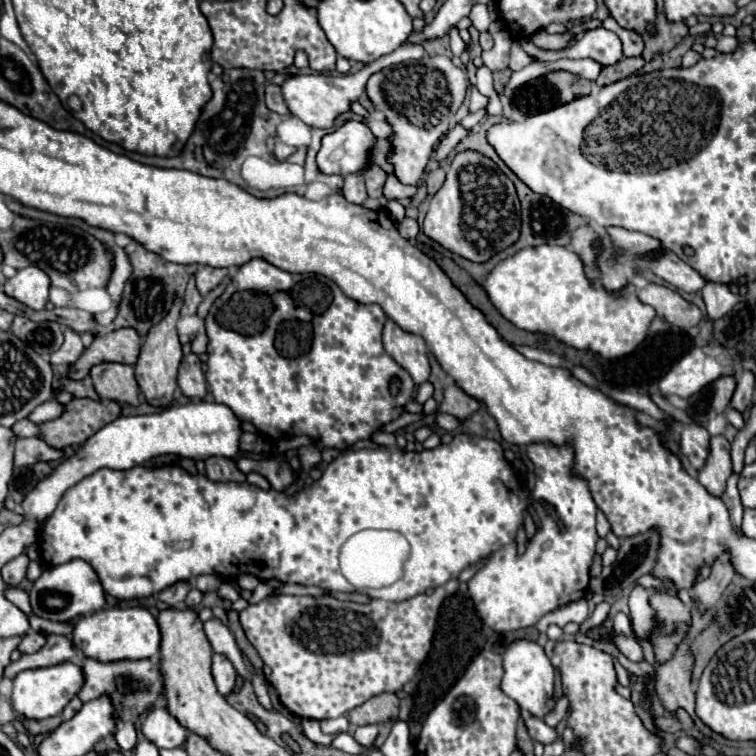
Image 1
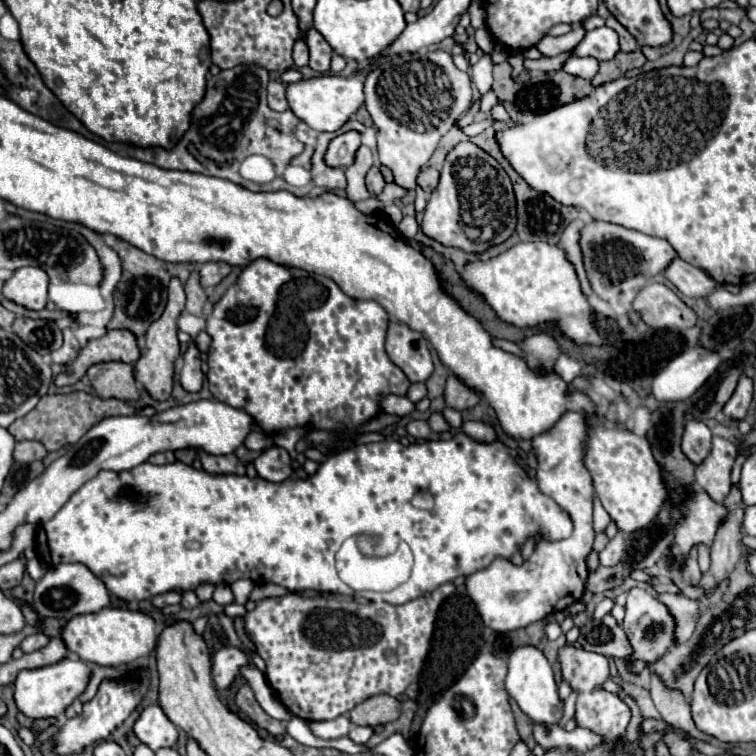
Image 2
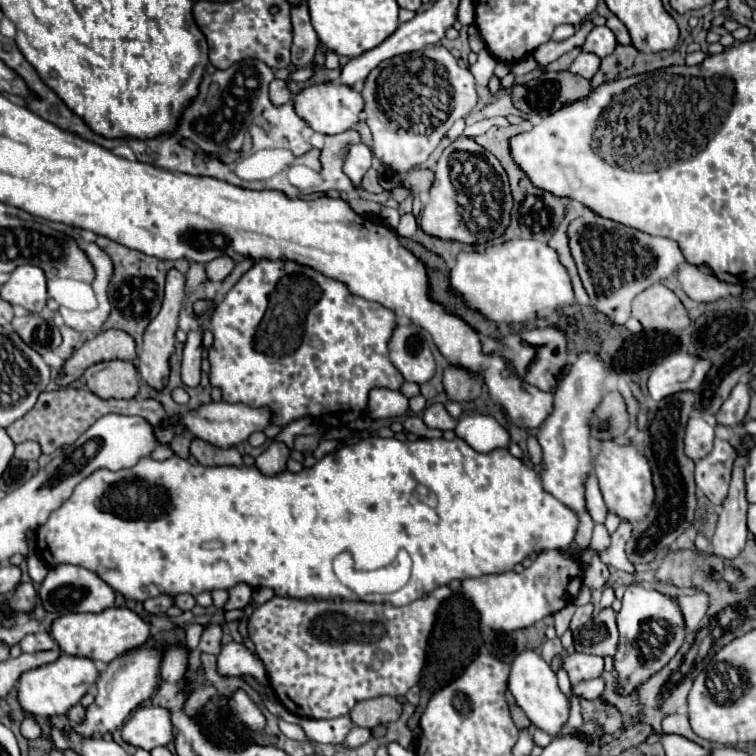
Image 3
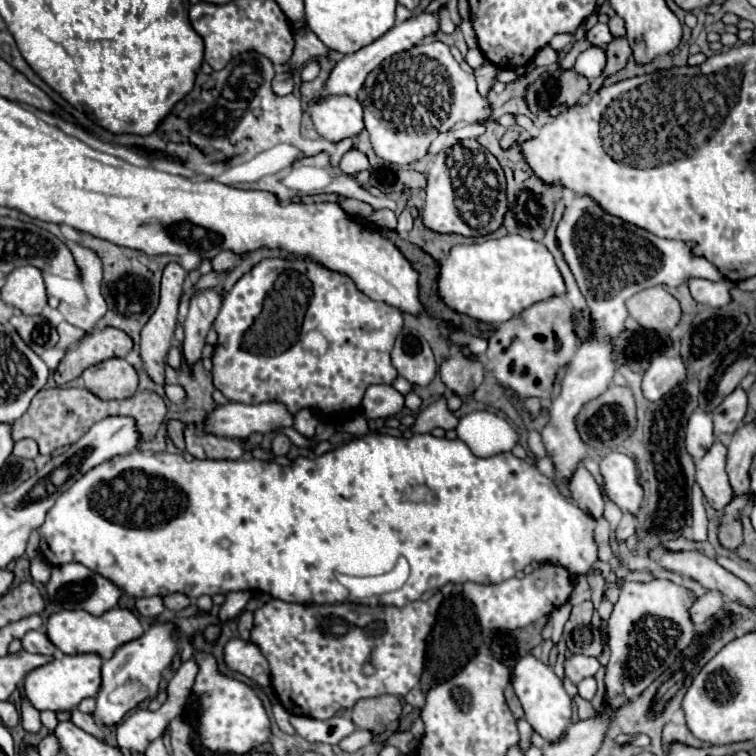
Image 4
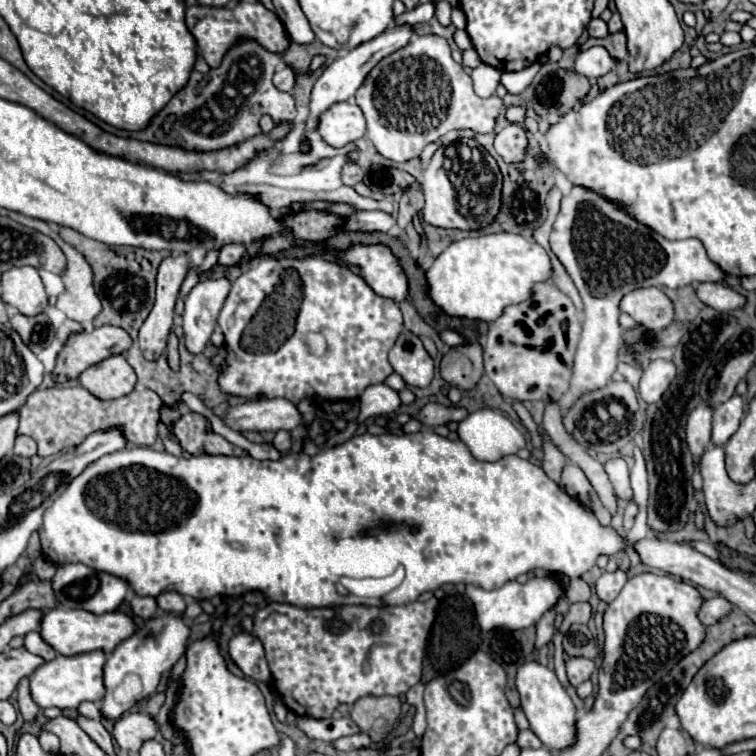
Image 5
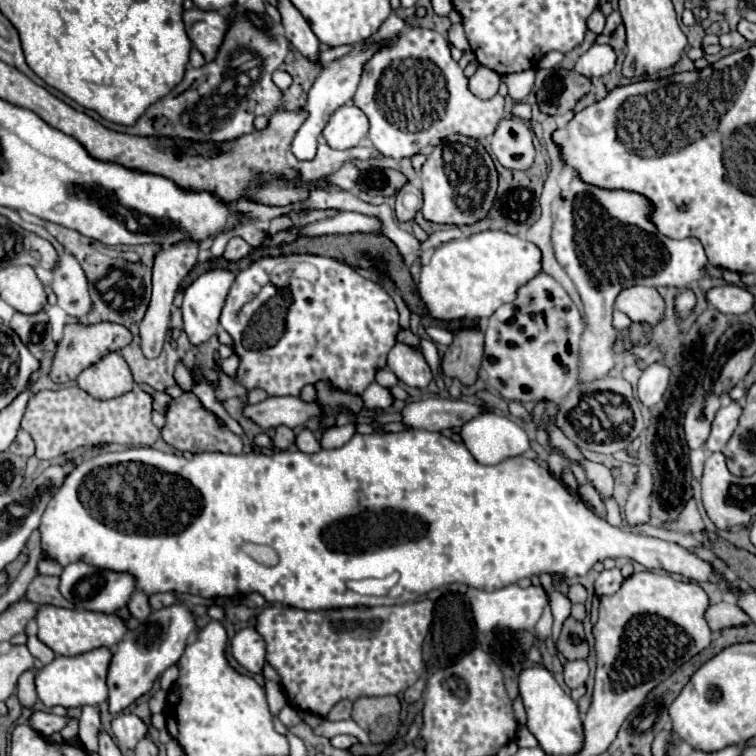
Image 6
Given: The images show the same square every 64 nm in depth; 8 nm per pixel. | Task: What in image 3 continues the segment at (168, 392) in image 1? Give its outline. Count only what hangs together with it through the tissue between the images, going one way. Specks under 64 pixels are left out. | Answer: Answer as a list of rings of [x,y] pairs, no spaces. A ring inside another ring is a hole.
[[[172,268],[166,276],[166,290],[164,290],[164,302],[162,302],[162,308],[158,312],[158,316],[148,324],[146,332],[144,332],[144,344],[142,344],[142,354],[140,354],[140,366],[138,366],[138,372],[140,372],[140,378],[150,384],[152,388],[160,390],[166,386],[168,382],[168,374],[170,374],[170,356],[174,352],[174,334],[176,334],[176,328],[178,328],[178,310],[180,310],[180,304],[182,304],[182,298],[184,298],[184,274],[176,268]]]

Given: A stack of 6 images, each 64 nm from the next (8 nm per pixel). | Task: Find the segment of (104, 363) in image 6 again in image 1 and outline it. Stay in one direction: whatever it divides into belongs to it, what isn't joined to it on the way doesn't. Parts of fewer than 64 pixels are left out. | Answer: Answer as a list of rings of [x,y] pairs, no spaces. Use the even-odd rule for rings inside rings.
[[[104,362],[90,370],[90,378],[102,400],[116,400],[130,406],[140,404],[140,390],[132,366]]]

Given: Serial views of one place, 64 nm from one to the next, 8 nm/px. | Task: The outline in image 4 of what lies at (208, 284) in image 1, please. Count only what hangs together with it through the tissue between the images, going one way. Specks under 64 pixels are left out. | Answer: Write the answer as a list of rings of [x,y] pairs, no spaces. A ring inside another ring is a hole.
[[[224,250],[224,252],[220,252],[220,254],[212,260],[212,266],[214,266],[216,272],[226,272],[226,270],[232,270],[232,268],[236,266],[236,262],[238,262],[236,252]]]

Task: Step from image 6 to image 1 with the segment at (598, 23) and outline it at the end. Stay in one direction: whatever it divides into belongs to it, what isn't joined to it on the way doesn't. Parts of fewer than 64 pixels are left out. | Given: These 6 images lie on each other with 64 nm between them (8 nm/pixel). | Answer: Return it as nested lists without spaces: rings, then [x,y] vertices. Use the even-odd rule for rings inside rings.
[[[600,26],[596,30],[584,32],[584,36],[574,46],[562,50],[560,56],[564,56],[564,58],[594,58],[602,66],[610,66],[622,58],[622,42],[614,32]]]

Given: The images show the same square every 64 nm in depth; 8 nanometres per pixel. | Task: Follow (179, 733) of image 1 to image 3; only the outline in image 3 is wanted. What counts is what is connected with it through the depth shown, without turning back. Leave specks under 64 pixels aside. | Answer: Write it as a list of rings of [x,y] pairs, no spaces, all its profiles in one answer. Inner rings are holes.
[[[138,708],[132,718],[122,726],[122,740],[126,744],[132,744],[136,748],[144,748],[144,750],[152,750],[154,746],[164,746],[168,742],[172,742],[172,724],[170,724],[170,712],[166,708]]]

